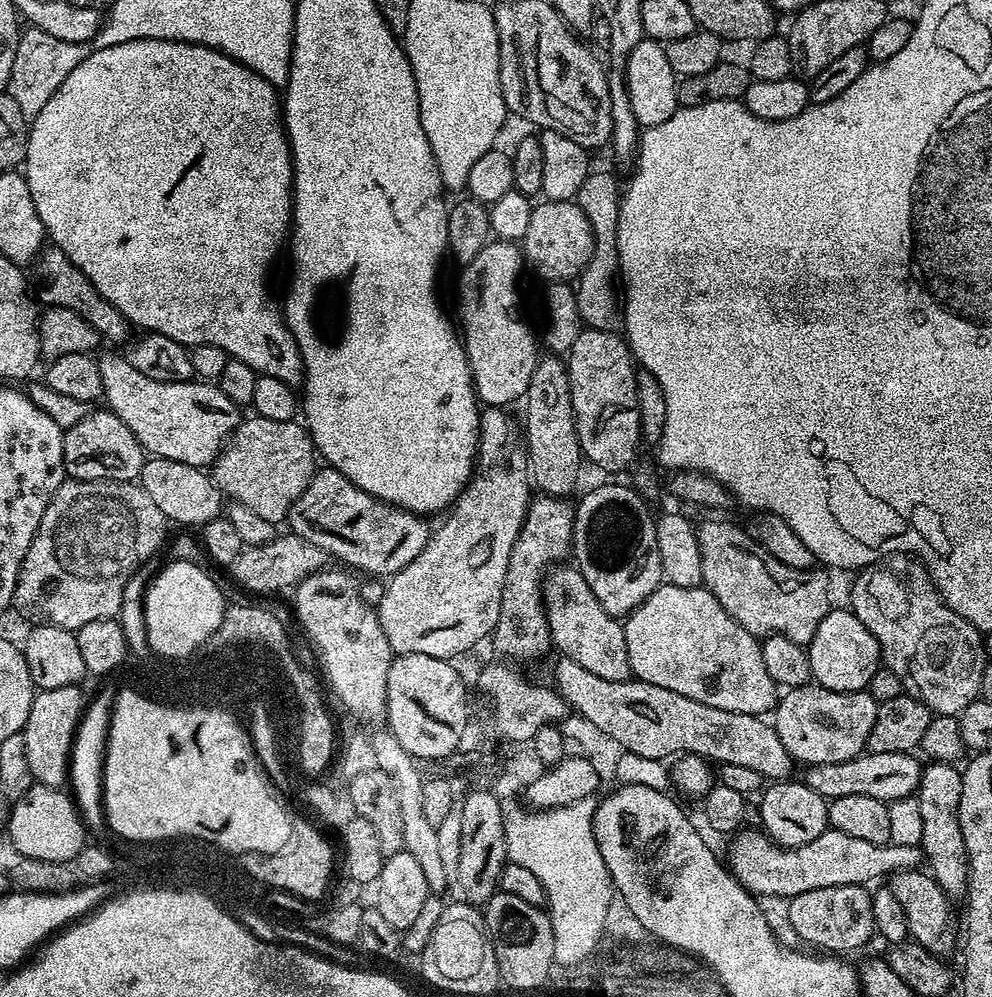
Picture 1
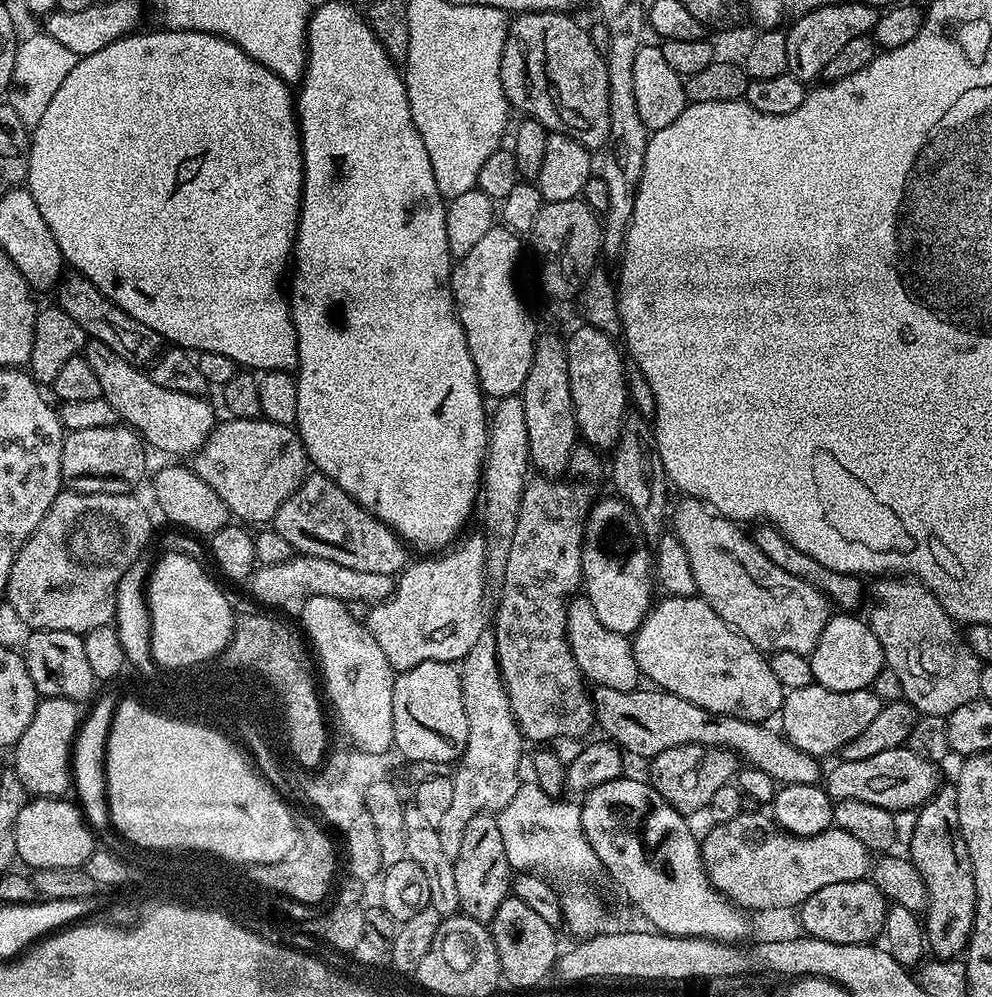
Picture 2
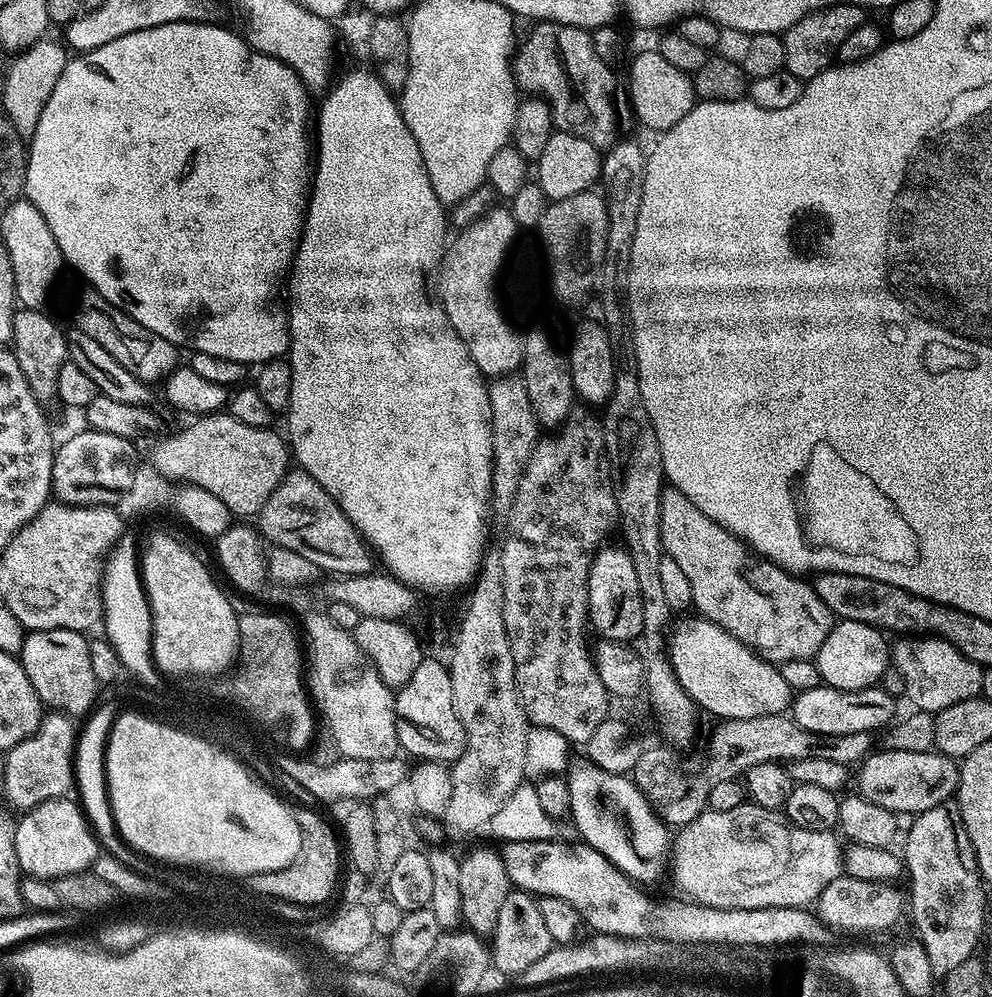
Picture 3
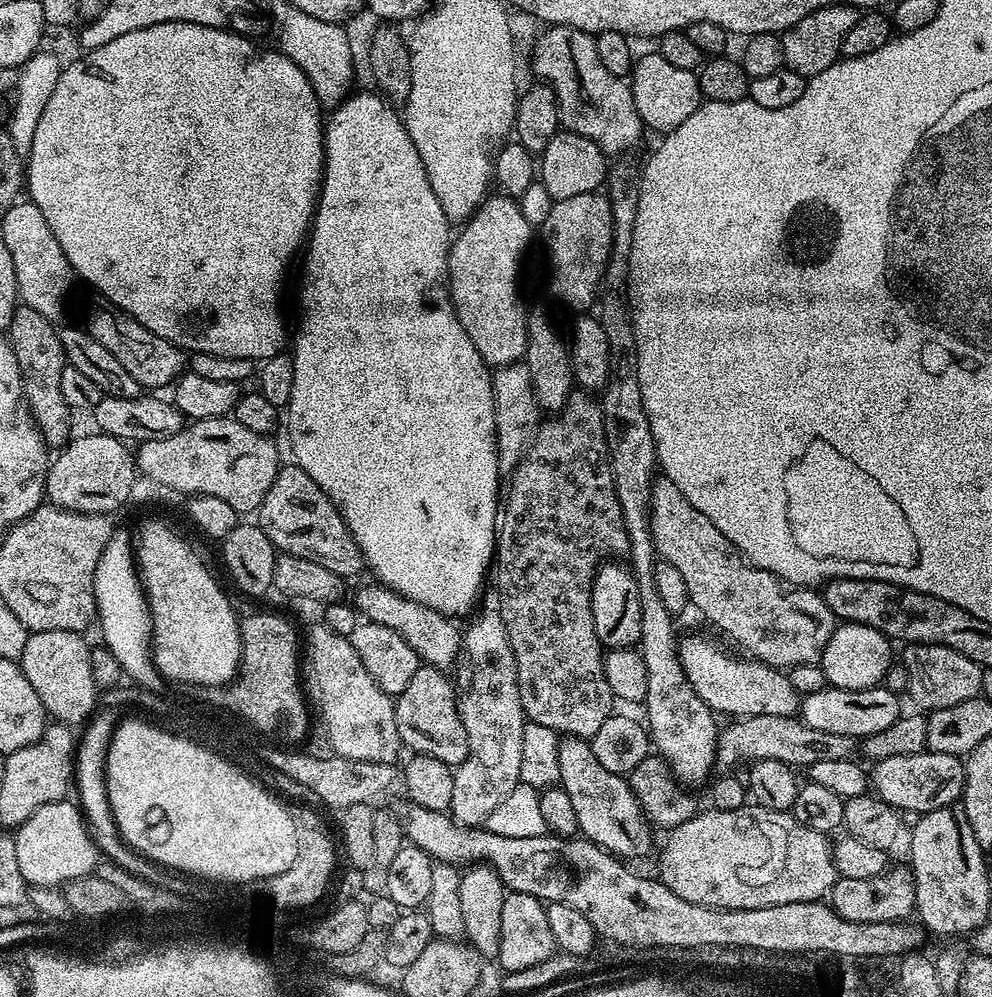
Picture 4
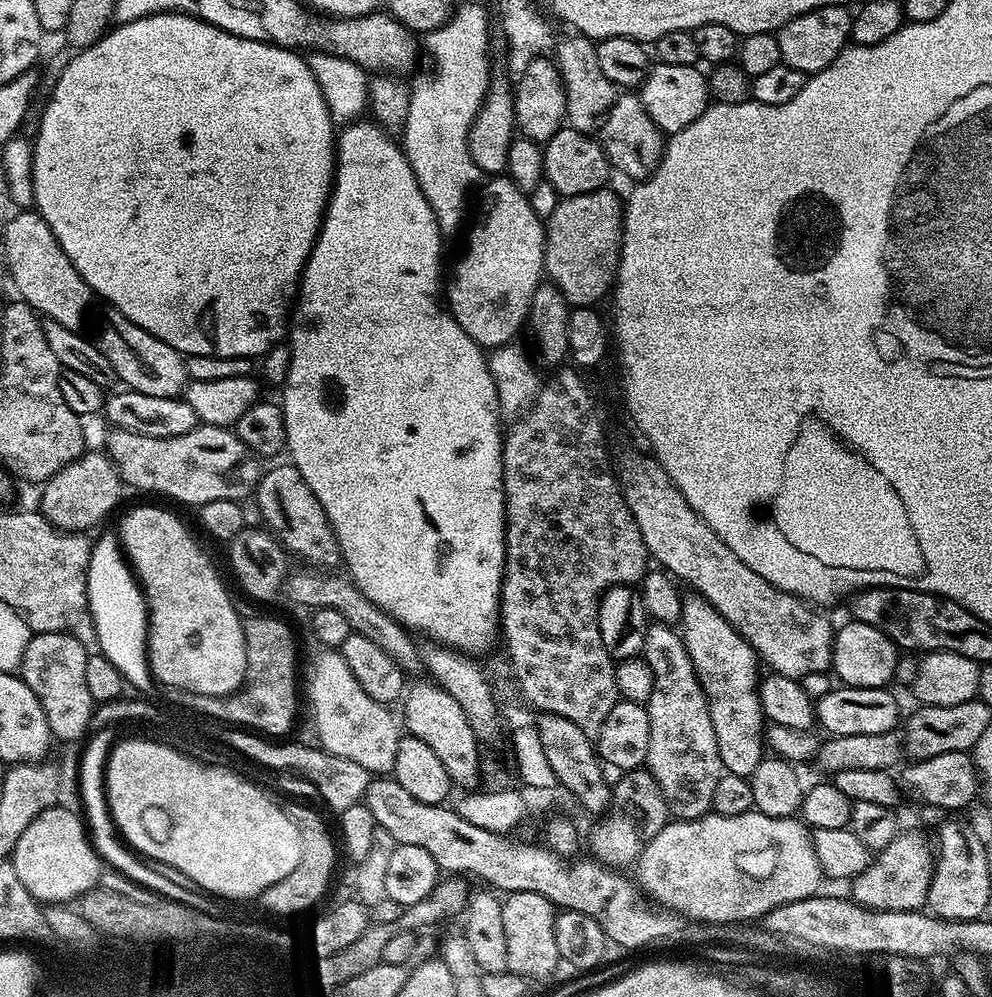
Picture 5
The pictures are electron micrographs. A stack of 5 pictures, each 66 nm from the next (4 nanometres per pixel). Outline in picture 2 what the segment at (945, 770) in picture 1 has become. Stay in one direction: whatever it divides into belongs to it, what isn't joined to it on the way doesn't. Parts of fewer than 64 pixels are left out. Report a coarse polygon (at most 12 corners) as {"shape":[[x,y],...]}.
{"shape":[[955,787],[916,812],[906,845],[926,882],[931,955],[967,949],[976,917],[974,866]]}

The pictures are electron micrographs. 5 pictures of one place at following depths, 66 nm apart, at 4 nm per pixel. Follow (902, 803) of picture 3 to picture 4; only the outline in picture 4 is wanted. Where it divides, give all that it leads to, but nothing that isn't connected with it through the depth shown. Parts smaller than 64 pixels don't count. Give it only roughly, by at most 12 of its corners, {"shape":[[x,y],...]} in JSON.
{"shape":[[923,750],[871,766],[871,791],[904,814],[955,805],[964,760]]}

